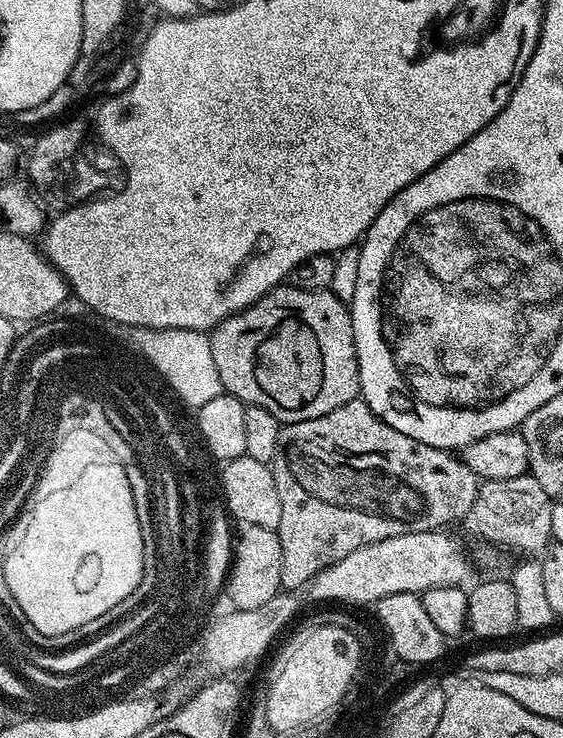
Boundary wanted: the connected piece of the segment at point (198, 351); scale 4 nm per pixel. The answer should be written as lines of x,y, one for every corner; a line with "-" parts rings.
161,328
159,330
144,330
139,333
140,348
144,351
147,362
159,375
172,380
172,398
180,394
180,398
192,400
192,404
206,405
210,399
223,395
221,379
214,366
211,339
202,332
190,331
185,328

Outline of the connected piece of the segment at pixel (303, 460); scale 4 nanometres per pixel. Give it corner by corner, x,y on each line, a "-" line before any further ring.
357,398
346,402
346,406
338,406
338,410
330,410
330,414
322,414
322,418
310,418
306,422
294,422
281,427
278,438
278,450
271,462
274,474
274,486
278,486
278,502
282,502
282,522
275,528
278,538
282,542
282,578
281,585
288,590
300,590
308,585
322,570
326,570
334,562
346,558
346,554
354,554
367,544
382,542
386,538
394,538
398,534
414,534
415,532
434,532
447,529
447,524
456,524
459,520
467,521
472,514
472,507
478,498
481,486
480,477
464,464
459,455
443,448
426,446
426,442
418,442
418,438
409,438
408,435
394,430
394,426
386,426
370,410
370,406
363,399

